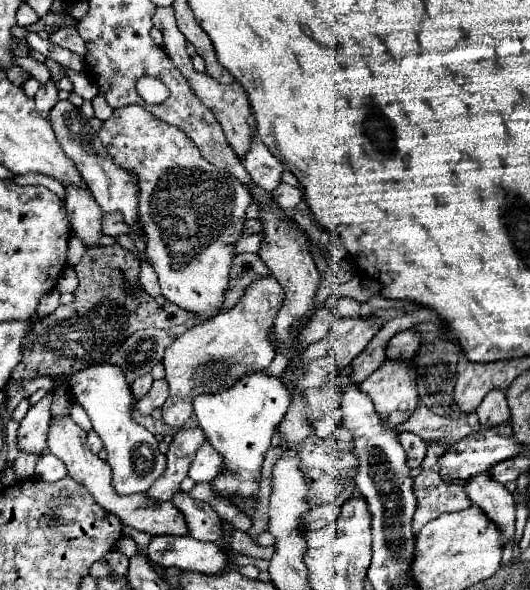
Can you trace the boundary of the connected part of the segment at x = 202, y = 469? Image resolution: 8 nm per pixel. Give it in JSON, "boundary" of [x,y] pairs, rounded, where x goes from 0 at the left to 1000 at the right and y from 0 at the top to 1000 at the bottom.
{"boundary":[[[387,746],[360,783],[357,810],[364,817],[398,817],[413,803],[409,797],[417,797],[417,786],[421,786],[417,769],[398,756],[398,749]]]}

